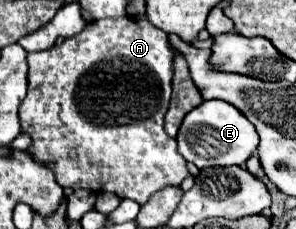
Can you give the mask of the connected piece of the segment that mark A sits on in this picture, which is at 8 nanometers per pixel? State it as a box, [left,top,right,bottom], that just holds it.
[19,16,187,204]

